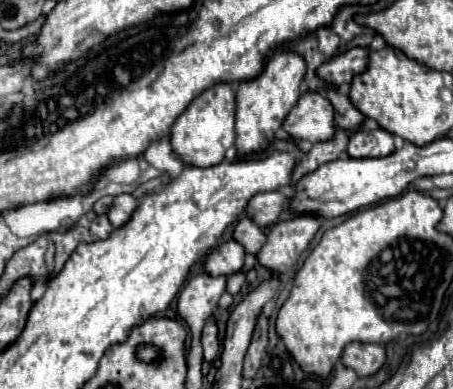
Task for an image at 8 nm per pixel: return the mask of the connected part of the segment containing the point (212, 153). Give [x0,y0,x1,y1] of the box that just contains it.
[170,84,236,166]

